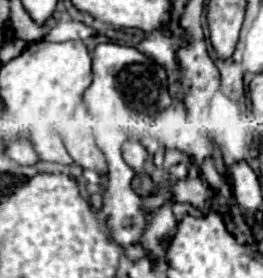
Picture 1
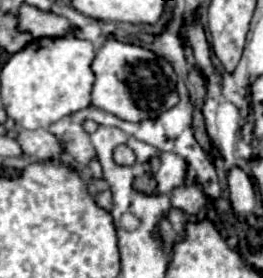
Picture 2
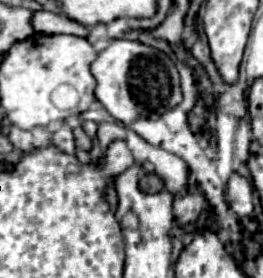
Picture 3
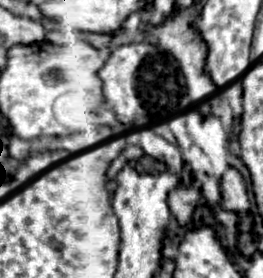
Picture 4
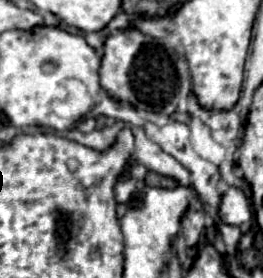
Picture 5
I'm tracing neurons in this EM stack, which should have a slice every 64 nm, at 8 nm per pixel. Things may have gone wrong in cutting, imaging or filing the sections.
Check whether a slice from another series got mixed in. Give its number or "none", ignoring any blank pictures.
none

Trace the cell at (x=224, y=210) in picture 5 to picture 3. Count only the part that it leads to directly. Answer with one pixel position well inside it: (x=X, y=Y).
(x=239, y=196)

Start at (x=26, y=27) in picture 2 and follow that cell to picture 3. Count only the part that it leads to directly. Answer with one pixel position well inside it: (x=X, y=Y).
(x=43, y=23)

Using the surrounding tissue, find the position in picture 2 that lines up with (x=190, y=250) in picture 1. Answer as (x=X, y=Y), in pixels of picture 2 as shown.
(x=185, y=250)

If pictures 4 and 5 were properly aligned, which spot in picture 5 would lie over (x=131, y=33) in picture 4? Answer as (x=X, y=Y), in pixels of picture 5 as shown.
(x=125, y=28)

